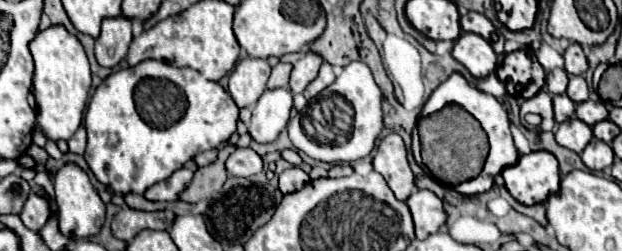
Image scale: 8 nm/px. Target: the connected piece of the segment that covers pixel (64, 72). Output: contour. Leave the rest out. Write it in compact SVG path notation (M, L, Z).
M51 25L43 31L37 31L35 39L29 43L29 51L35 63L33 95L37 101L37 125L49 139L67 141L83 121L91 87L91 69L85 49L79 39L63 25Z

